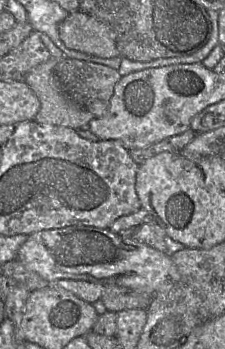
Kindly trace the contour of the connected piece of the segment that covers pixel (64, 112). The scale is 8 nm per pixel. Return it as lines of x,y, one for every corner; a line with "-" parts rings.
51,56
51,59
36,66
23,79
40,101
40,110
34,121
74,130
88,128
95,116
72,102
61,89
54,74
60,60

